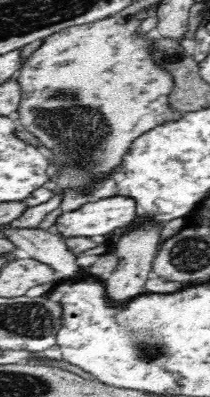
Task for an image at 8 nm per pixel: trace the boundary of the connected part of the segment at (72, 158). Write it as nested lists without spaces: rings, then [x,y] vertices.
[[[106,18],[66,27],[46,37],[16,76],[22,86],[21,123],[52,152],[48,174],[56,182],[63,213],[90,202],[88,189],[122,165],[134,139],[183,116],[169,102],[172,74],[152,58],[155,32],[138,34],[140,24]]]

